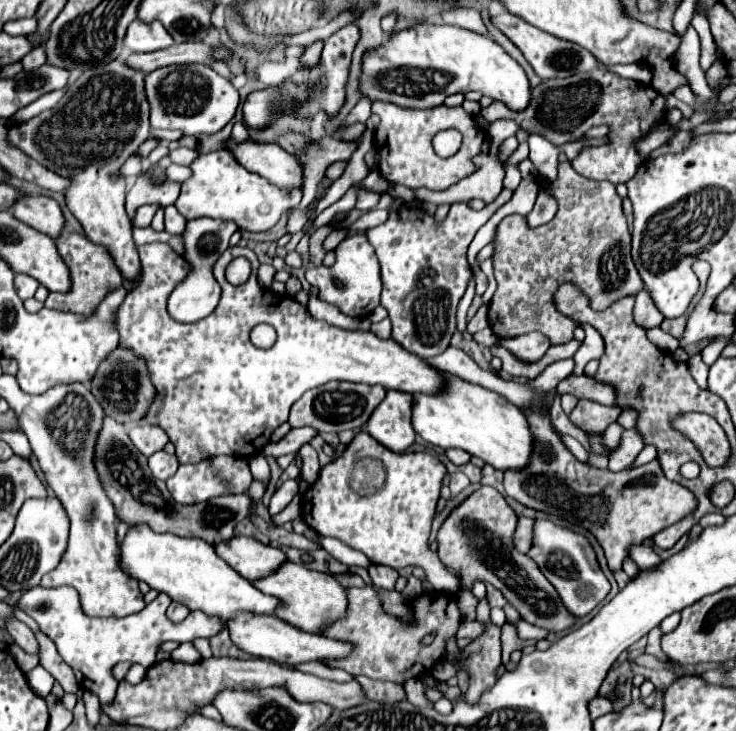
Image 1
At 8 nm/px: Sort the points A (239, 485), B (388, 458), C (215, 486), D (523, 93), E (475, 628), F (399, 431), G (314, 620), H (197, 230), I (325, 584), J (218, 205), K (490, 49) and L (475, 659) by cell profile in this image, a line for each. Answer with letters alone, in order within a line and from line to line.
A C
B
D K
E
F
G I
H
J
L

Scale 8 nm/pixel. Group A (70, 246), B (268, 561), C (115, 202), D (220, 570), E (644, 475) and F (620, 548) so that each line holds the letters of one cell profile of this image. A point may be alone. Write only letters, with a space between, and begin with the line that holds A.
A
B
C
D
E F

